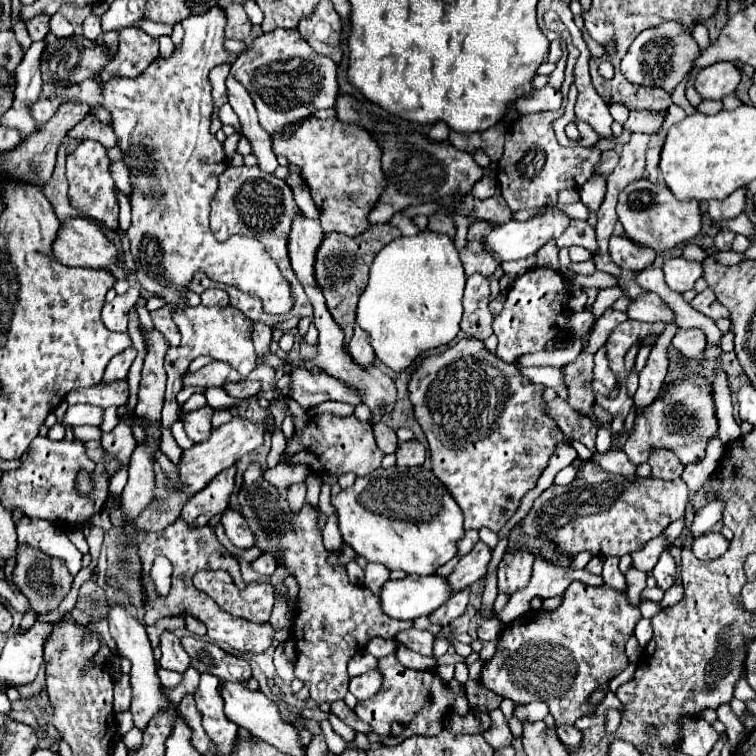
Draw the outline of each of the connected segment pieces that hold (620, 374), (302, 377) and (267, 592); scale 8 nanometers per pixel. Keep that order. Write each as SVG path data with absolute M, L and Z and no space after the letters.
M627 319L608 337L606 341L606 349L608 349L608 359L610 359L610 367L618 379L618 383L626 381L628 383L628 393L634 395L636 393L636 381L638 381L638 373L632 371L630 375L624 369L624 355L626 351L636 343L636 341L644 341L644 337L648 333L656 333L660 335L664 331L664 323L646 323L636 320Z
M292 369L294 379L290 381L290 397L304 409L324 403L328 399L324 397L334 397L336 401L360 405L360 397L352 387L344 387L340 379L332 379L332 375L322 373L310 373L306 369Z
M201 570L195 573L194 587L210 595L224 611L254 623L266 623L274 607L272 583L258 581L246 589L238 589L229 573L223 570Z

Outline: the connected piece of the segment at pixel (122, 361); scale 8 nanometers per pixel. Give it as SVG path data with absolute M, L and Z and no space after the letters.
M130 347L124 353L116 355L107 365L101 383L111 383L112 381L126 378L134 357L136 357L136 349L134 347Z

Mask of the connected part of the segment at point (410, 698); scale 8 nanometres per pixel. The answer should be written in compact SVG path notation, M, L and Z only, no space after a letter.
M388 655L378 659L378 669L384 675L380 691L368 699L358 701L354 713L372 727L380 737L388 737L392 723L400 723L410 729L412 735L424 735L432 723L444 723L454 709L454 689L434 671L418 671L400 665L396 655Z

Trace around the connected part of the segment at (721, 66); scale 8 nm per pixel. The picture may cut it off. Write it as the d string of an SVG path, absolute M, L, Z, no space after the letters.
M714 63L700 69L696 75L696 91L702 99L722 101L726 95L732 95L740 83L740 71L734 63Z

